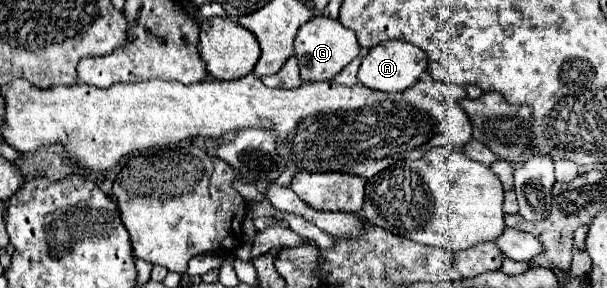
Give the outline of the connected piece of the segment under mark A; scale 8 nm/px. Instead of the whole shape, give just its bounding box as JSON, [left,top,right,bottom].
[358,42,428,92]

